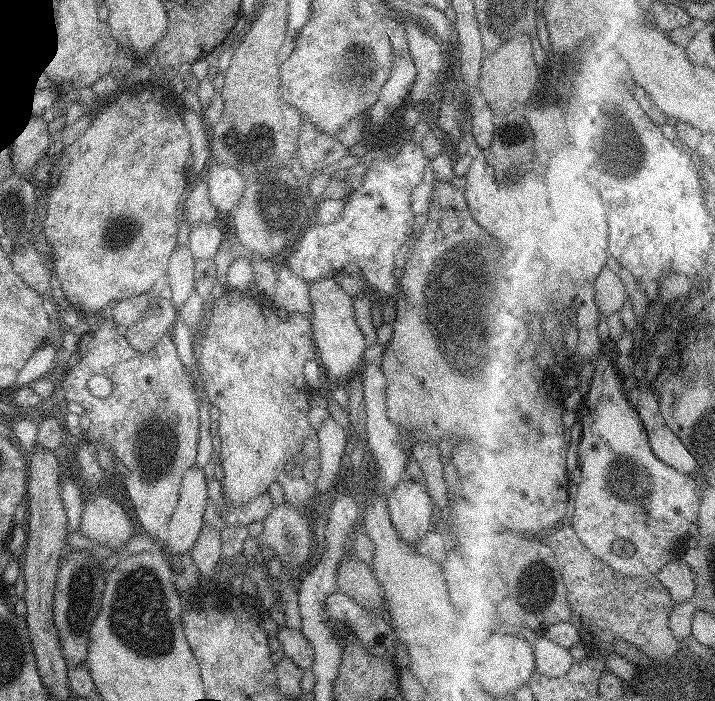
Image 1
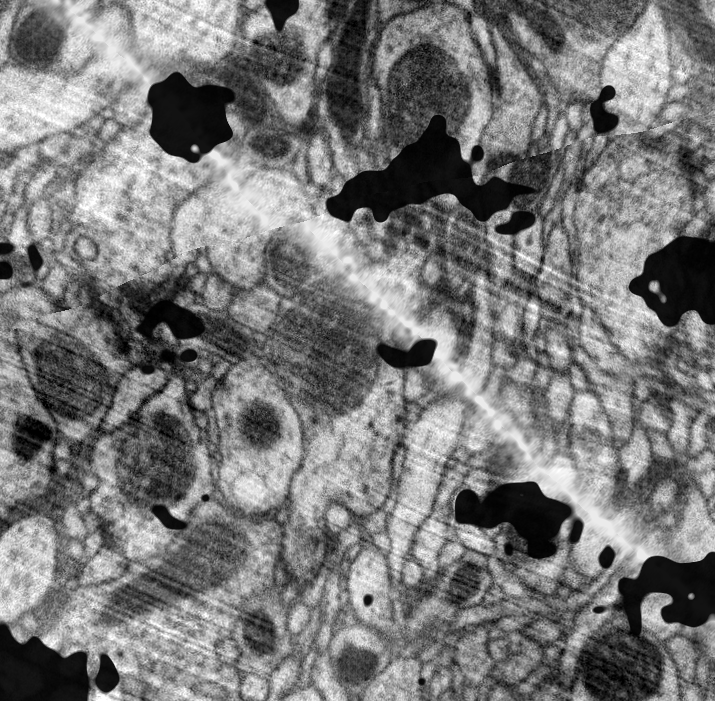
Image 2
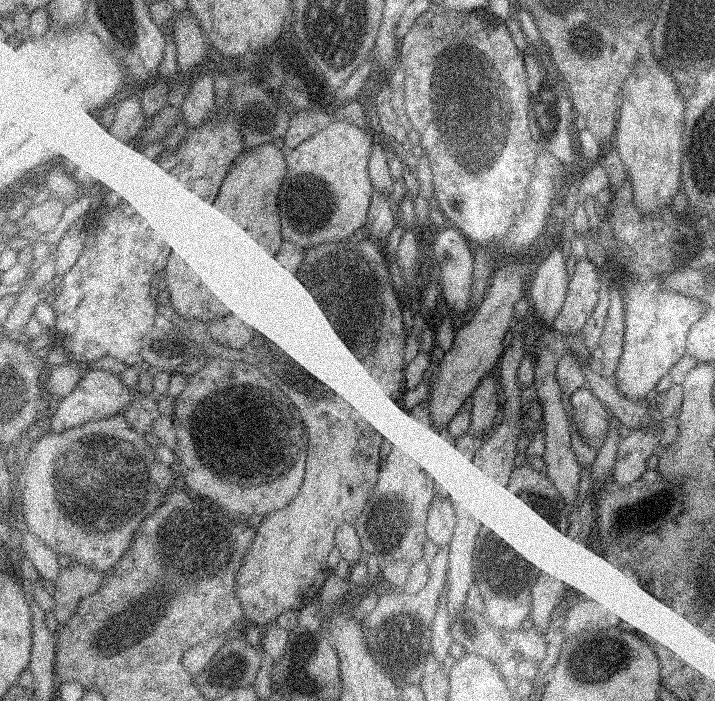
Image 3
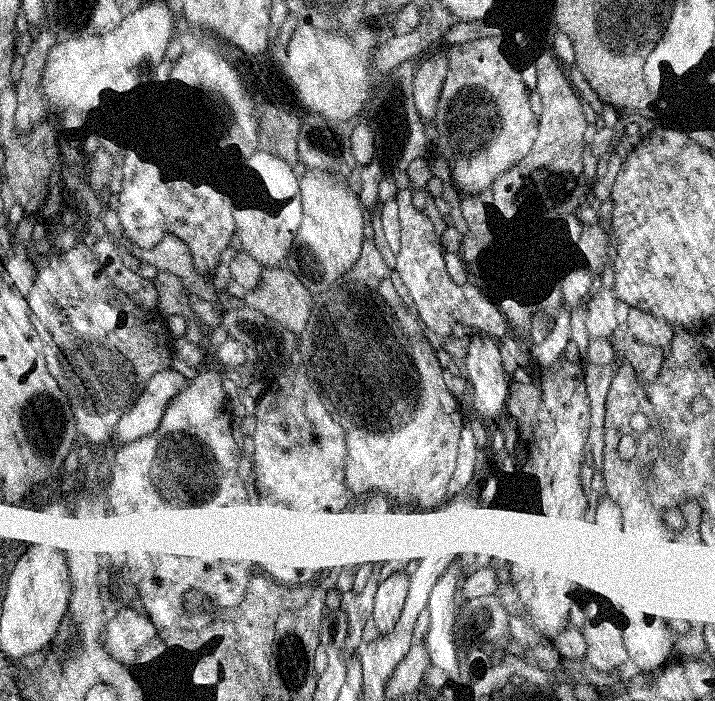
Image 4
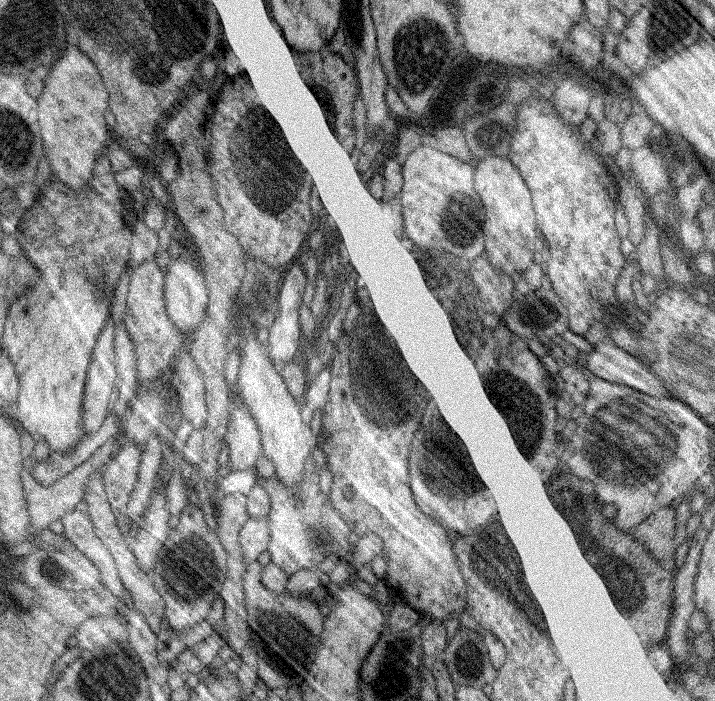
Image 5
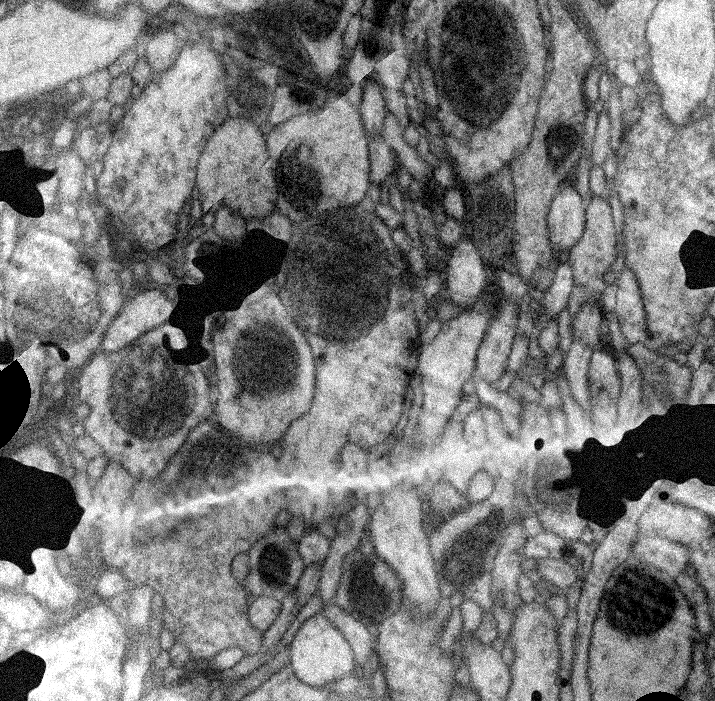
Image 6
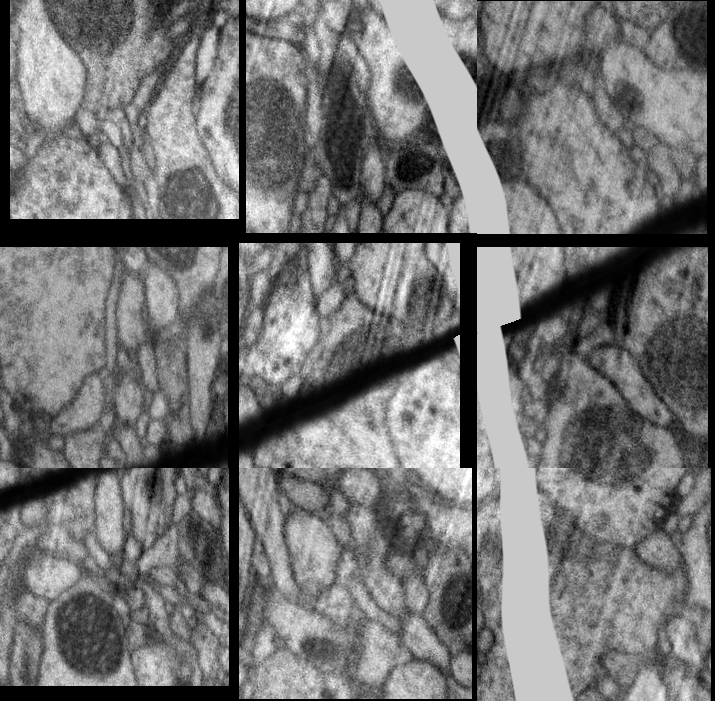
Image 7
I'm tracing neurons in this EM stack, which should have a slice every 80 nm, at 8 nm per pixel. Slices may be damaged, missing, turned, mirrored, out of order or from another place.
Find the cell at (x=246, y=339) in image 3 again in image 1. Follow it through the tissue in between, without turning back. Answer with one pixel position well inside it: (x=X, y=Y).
(x=554, y=279)

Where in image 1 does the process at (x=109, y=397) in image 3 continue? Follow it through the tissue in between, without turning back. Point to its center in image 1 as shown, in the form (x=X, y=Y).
(x=666, y=448)

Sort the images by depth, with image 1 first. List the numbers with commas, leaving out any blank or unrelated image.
1, 4, 7, 2, 6, 5, 3

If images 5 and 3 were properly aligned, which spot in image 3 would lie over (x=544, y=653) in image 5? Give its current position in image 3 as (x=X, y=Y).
(x=129, y=670)

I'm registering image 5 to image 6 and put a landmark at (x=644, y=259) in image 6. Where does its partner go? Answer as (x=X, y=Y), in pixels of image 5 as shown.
(x=92, y=319)

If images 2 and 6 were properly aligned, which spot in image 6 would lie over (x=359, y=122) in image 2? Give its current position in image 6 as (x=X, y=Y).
(x=412, y=64)

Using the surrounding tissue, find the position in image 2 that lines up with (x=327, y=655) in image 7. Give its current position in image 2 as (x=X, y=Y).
(x=363, y=667)

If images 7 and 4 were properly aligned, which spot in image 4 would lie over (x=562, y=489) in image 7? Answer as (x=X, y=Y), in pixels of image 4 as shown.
(x=229, y=568)

